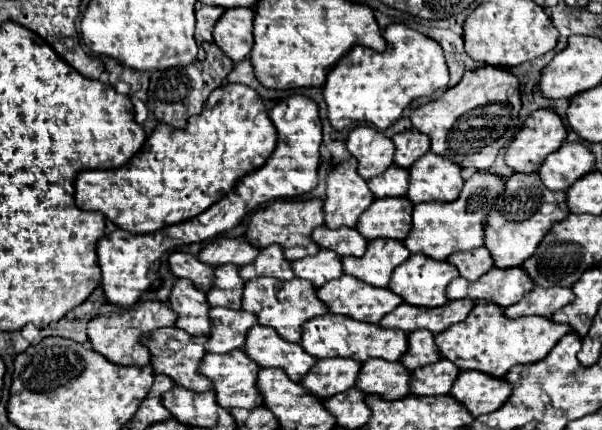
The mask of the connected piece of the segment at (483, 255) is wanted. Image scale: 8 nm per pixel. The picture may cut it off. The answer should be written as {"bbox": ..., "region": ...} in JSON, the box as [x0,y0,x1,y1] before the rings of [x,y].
{"bbox":[447,248,493,282],"region":[[[475,248],[471,252],[453,252],[447,258],[449,264],[453,264],[459,274],[471,282],[479,280],[483,274],[487,274],[493,266],[491,266],[491,254],[487,252],[487,248]]]}

